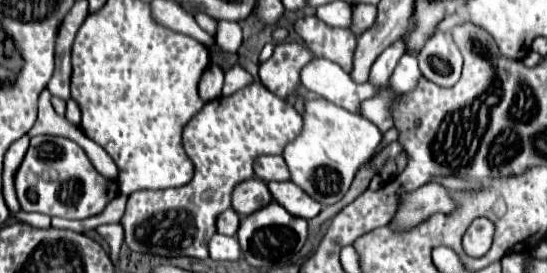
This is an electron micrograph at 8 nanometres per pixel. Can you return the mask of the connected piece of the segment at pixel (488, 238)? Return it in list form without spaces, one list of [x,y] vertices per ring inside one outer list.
[[[487,218],[475,219],[462,238],[464,251],[473,257],[485,255],[492,245],[494,224]]]

